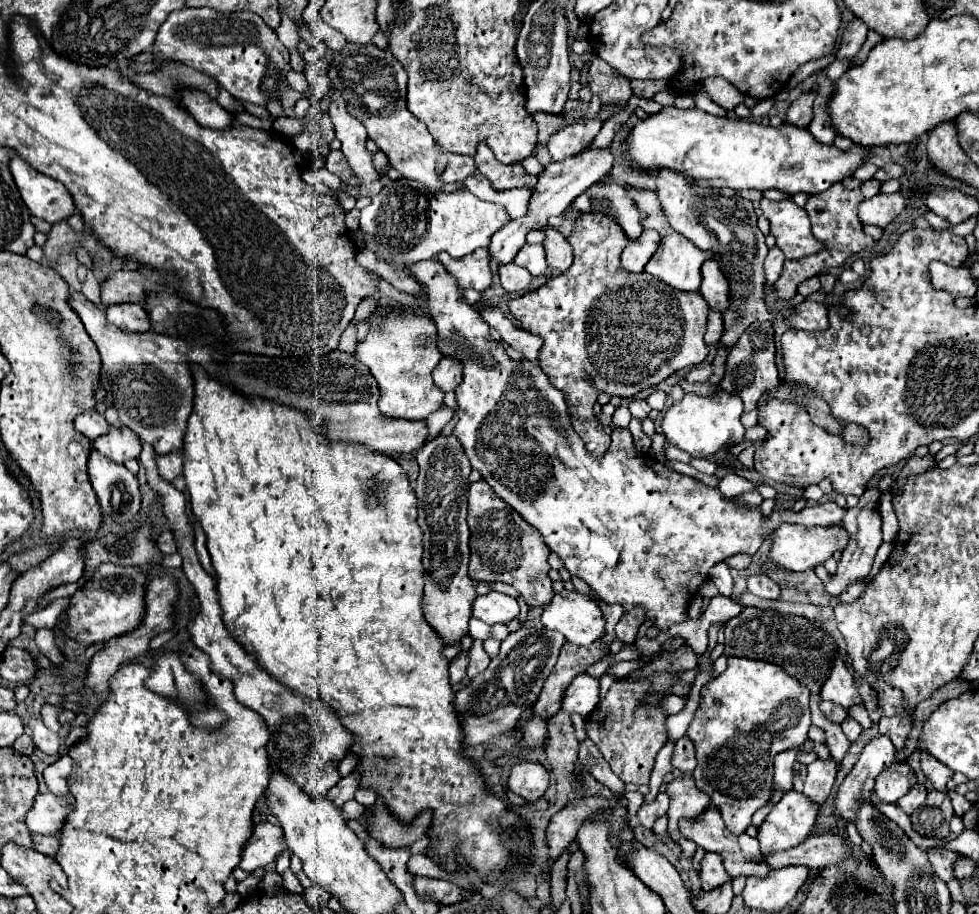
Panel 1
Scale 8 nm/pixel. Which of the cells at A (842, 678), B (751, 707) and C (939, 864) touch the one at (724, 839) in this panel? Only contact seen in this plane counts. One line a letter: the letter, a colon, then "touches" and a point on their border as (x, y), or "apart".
A: apart
B: touches (724, 822)
C: apart

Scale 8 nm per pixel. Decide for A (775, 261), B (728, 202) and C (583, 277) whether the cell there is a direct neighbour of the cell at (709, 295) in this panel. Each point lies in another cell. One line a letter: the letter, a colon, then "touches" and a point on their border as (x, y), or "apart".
A: apart
B: touches (726, 280)
C: touches (704, 300)

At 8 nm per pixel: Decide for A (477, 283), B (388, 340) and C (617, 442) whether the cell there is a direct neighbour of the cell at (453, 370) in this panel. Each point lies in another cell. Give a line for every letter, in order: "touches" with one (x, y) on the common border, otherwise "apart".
A: apart
B: touches (432, 377)
C: touches (462, 369)

